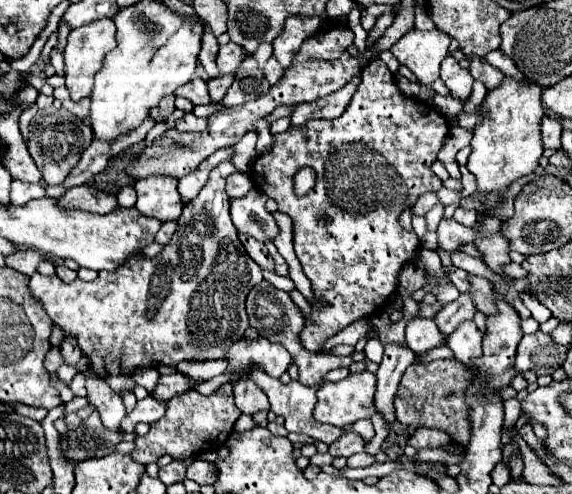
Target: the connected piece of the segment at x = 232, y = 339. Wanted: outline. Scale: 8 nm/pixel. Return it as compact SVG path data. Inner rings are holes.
M222 161L210 171L206 185L200 195L186 203L182 215L178 217L178 229L164 251L152 259L136 257L124 263L120 271L100 271L94 281L72 281L64 283L60 277L44 277L34 273L30 277L30 289L34 297L40 299L48 315L56 325L64 329L64 335L78 337L82 353L90 359L90 367L98 379L106 381L114 393L122 397L124 391L134 389L134 371L138 367L158 367L172 365L180 361L202 359L212 361L226 355L226 351L244 337L248 329L248 315L244 309L246 295L250 287L260 283L262 269L250 259L240 245L238 229L230 219L230 197L226 195L226 177L238 169Z

